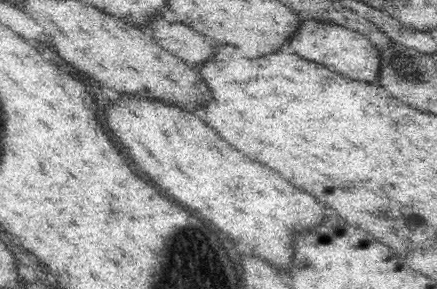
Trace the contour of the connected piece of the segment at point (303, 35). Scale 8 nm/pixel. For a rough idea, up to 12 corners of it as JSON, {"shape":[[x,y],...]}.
{"shape":[[300,18],[287,50],[352,80],[378,79],[364,34]]}

